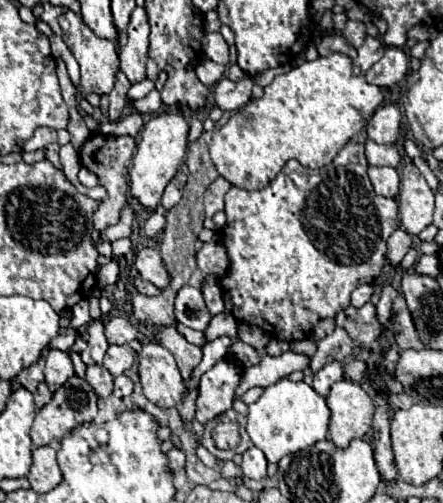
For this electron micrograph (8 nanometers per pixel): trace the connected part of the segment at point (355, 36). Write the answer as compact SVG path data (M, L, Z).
M349 20L347 26L345 26L345 30L341 34L345 36L345 40L349 44L353 44L355 48L359 48L363 44L363 40L365 40L365 24L357 22L357 20Z

